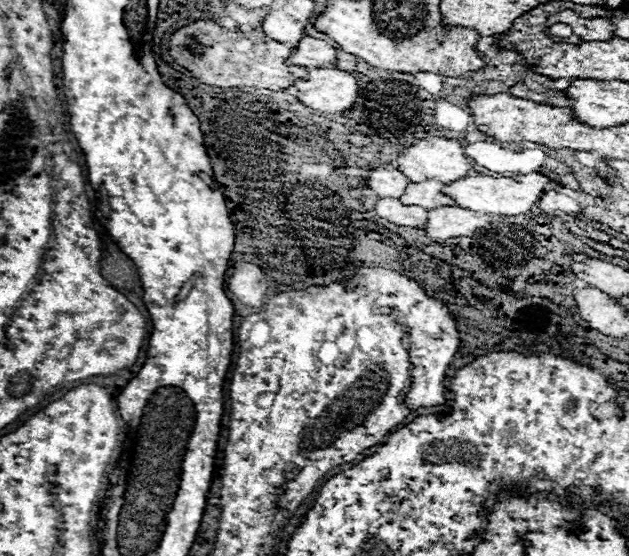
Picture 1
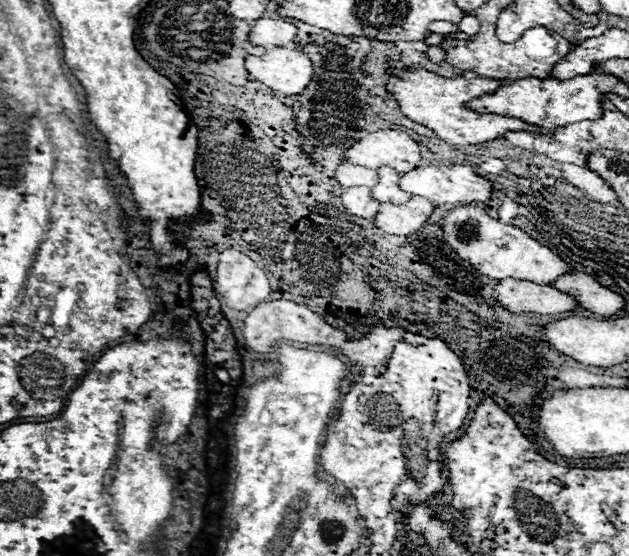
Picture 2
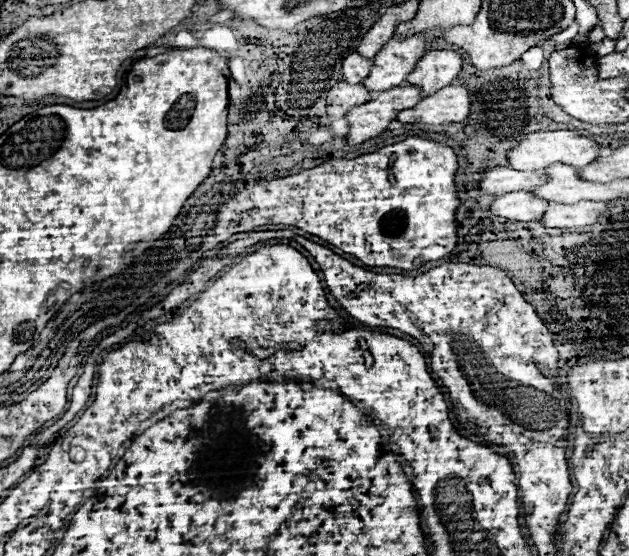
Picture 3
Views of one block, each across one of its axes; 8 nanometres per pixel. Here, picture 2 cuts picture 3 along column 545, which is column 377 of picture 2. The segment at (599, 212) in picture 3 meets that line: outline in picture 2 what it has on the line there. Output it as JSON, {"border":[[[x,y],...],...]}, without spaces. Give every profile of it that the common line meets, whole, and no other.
{"border":[[[412,198],[402,206],[382,204],[376,214],[376,226],[388,234],[412,236],[416,234],[426,220],[432,216],[434,204],[426,198]]]}

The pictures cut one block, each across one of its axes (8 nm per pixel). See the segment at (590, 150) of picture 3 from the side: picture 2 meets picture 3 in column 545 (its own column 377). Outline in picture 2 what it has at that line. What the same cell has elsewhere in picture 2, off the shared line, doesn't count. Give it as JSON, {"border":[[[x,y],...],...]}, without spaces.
{"border":[[[378,130],[358,140],[348,152],[346,160],[370,170],[380,166],[396,168],[398,172],[410,172],[422,162],[420,144],[400,130]]]}

